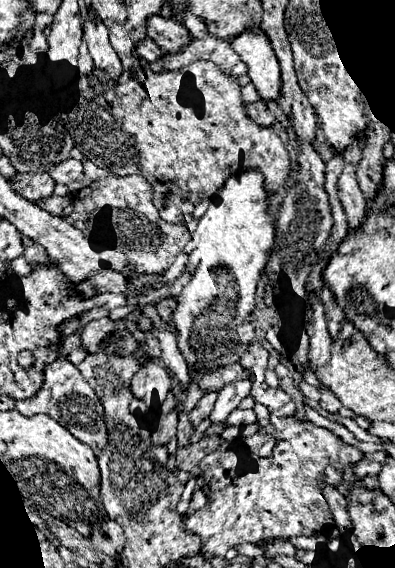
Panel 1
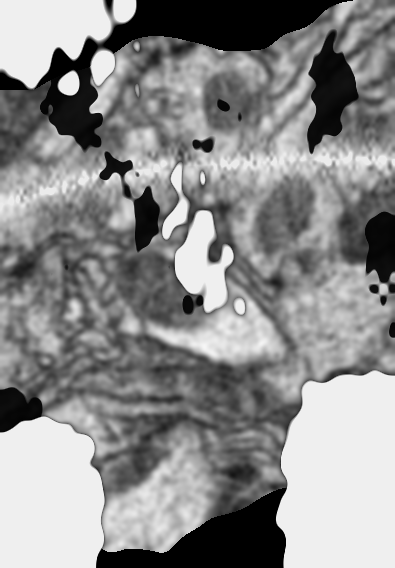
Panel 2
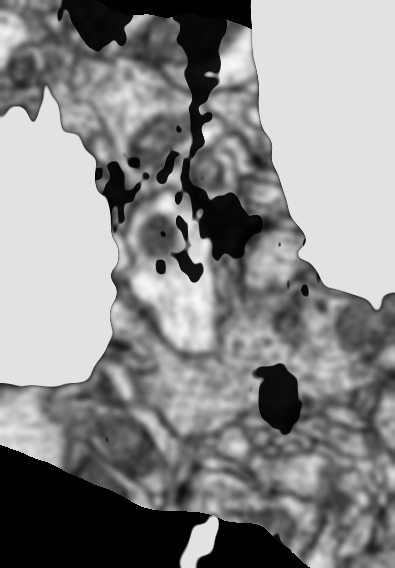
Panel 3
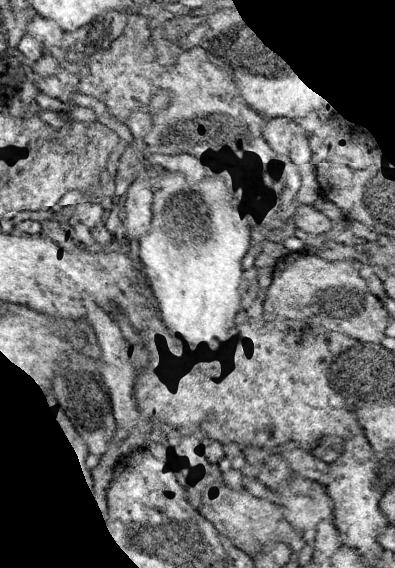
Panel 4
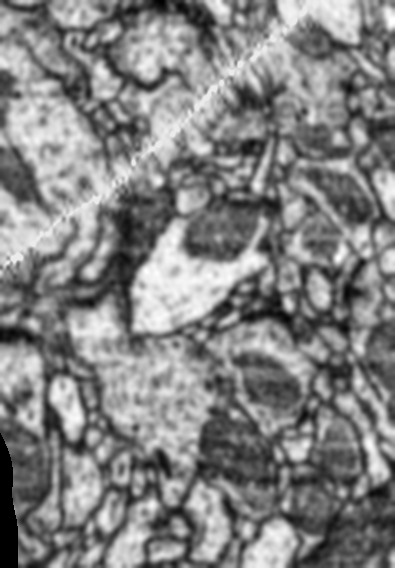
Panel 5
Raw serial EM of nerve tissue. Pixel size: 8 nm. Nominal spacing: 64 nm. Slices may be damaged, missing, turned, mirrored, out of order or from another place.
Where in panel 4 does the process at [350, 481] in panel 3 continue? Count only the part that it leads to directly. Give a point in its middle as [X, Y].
[272, 560]

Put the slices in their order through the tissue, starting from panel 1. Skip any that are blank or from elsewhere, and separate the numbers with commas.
1, 2, 5, 4, 3

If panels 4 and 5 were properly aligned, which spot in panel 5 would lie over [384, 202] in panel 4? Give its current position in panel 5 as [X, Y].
[385, 346]

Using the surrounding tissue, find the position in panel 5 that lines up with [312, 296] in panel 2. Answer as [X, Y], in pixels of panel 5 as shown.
[179, 384]

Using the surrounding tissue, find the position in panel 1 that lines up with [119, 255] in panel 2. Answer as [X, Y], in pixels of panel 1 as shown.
[186, 385]

